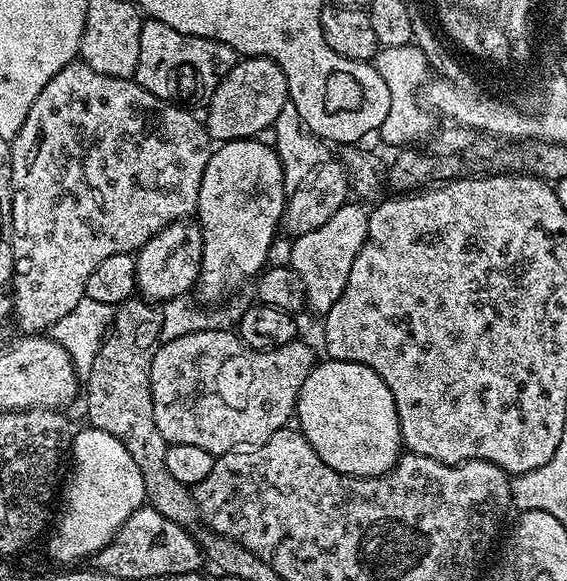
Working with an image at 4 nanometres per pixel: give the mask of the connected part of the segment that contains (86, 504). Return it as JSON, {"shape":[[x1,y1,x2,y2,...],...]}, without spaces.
{"shape":[[84,427,71,440,72,467,64,481,50,531,48,553,60,565,96,555,114,539,124,521,145,504,144,479,122,442,104,430]]}

